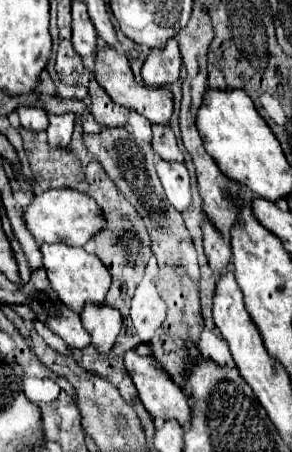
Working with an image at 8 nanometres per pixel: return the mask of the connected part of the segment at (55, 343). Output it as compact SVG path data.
M36 320L33 325L37 333L44 339L48 346L60 354L72 356L72 350L68 349L65 342L59 336L56 336L48 327L45 327L45 324Z

